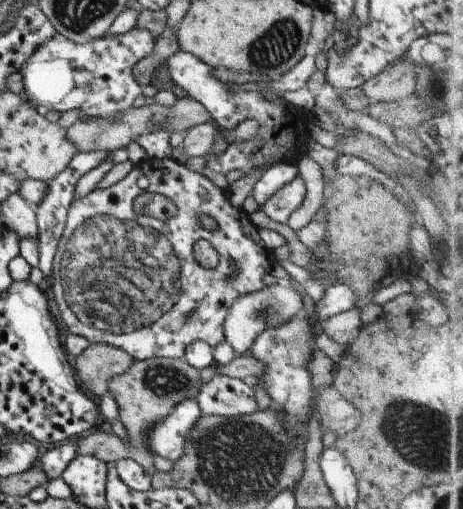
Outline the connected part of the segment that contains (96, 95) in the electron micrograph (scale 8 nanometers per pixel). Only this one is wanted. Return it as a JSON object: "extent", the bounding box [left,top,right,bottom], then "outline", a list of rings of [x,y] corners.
{"extent":[19,27,156,119],"outline":[[[136,27],[113,39],[102,37],[85,44],[74,43],[57,33],[51,40],[38,47],[21,67],[19,73],[23,79],[24,96],[27,96],[29,103],[43,116],[52,110],[64,113],[76,108],[81,109],[82,114],[86,113],[90,119],[112,116],[117,118],[118,114],[124,114],[130,108],[140,107],[149,102],[149,98],[142,95],[143,86],[132,76],[132,67],[143,57],[152,54],[155,43],[156,37],[151,32]]]}

